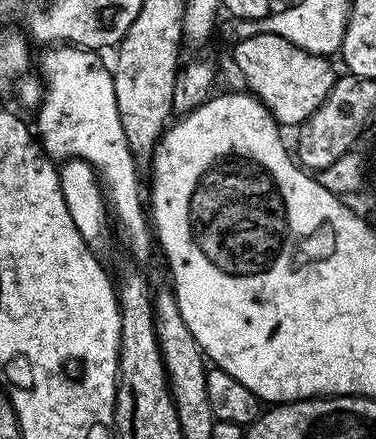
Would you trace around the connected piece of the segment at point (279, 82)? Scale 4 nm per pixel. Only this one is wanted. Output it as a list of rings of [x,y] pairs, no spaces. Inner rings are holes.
[[[271,33],[250,35],[234,47],[234,63],[250,86],[249,94],[270,110],[279,125],[303,123],[325,101],[336,78],[329,62],[327,56],[313,55]]]

